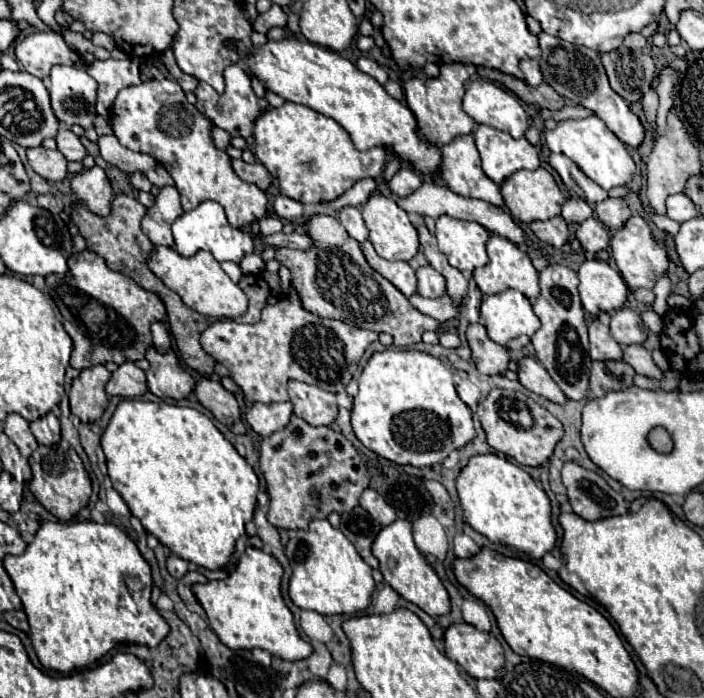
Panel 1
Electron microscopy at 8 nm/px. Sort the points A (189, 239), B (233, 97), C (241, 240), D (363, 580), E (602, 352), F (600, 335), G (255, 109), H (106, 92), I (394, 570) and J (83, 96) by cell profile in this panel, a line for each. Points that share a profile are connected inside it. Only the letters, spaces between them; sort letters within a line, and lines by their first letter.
A C
B G
D
E F
H
I
J

